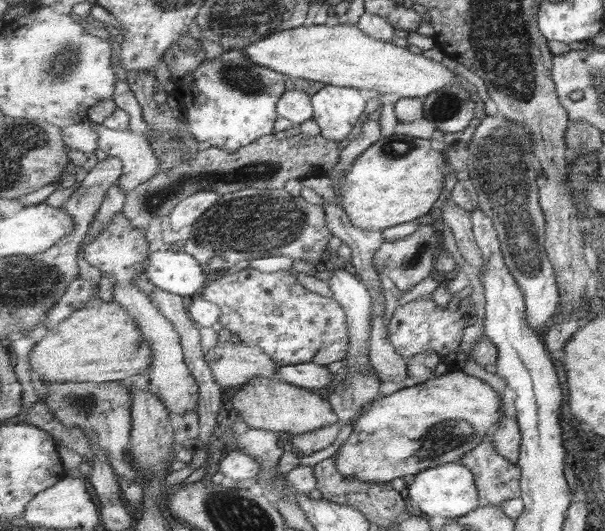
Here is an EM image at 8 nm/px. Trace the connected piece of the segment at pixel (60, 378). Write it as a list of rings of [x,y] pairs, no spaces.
[[[98,299],[93,300],[89,308],[84,307],[72,313],[56,327],[38,335],[37,343],[29,352],[29,369],[40,377],[41,382],[48,385],[68,382],[116,383],[148,374],[153,359],[152,348],[134,316],[115,301],[108,303]]]

